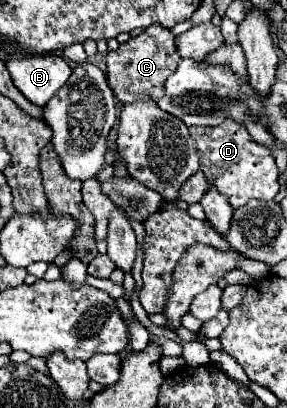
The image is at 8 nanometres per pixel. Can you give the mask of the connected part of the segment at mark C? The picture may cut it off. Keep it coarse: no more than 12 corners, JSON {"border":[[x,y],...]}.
{"border":[[168,27],[108,51],[120,103],[158,101],[182,61]]}

